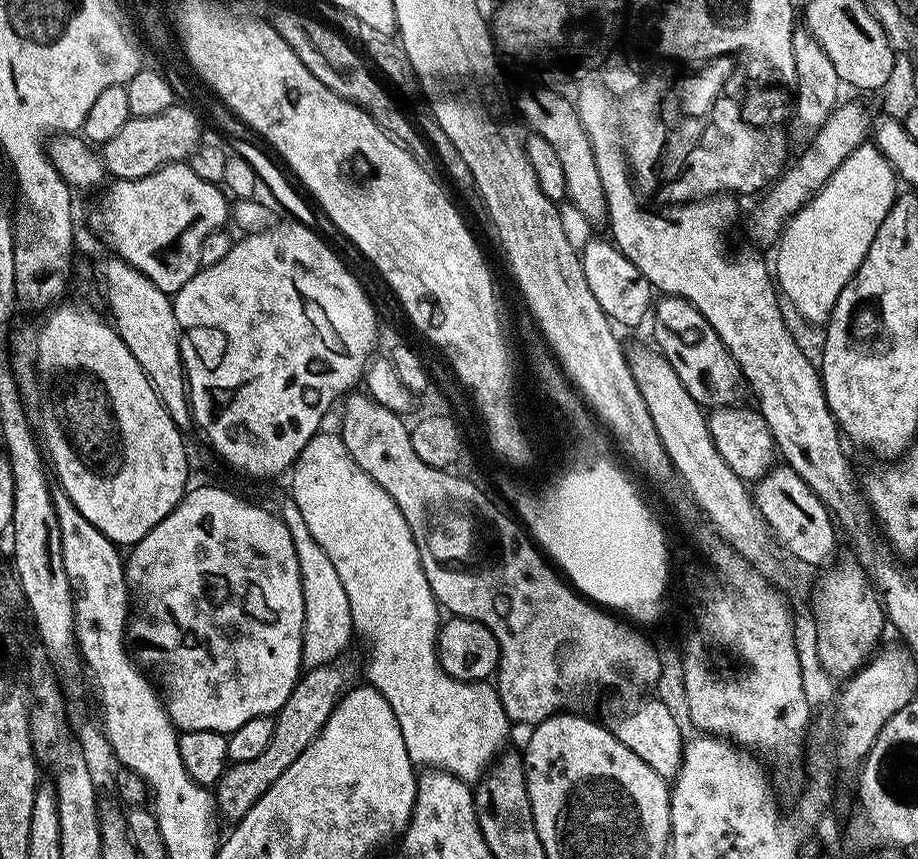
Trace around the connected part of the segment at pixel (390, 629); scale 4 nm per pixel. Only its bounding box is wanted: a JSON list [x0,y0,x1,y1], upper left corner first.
[290,430,510,782]

